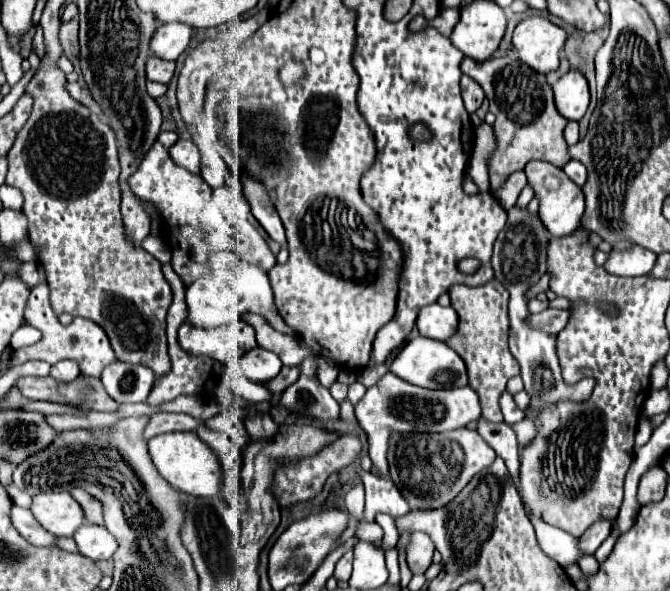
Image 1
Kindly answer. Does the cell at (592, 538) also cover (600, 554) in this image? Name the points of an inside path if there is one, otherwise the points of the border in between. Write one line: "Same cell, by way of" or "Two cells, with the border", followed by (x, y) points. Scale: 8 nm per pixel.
Two cells, with the border (594, 555), (595, 551), (597, 551), (597, 549), (609, 538), (609, 535), (611, 535), (613, 525), (615, 524)

